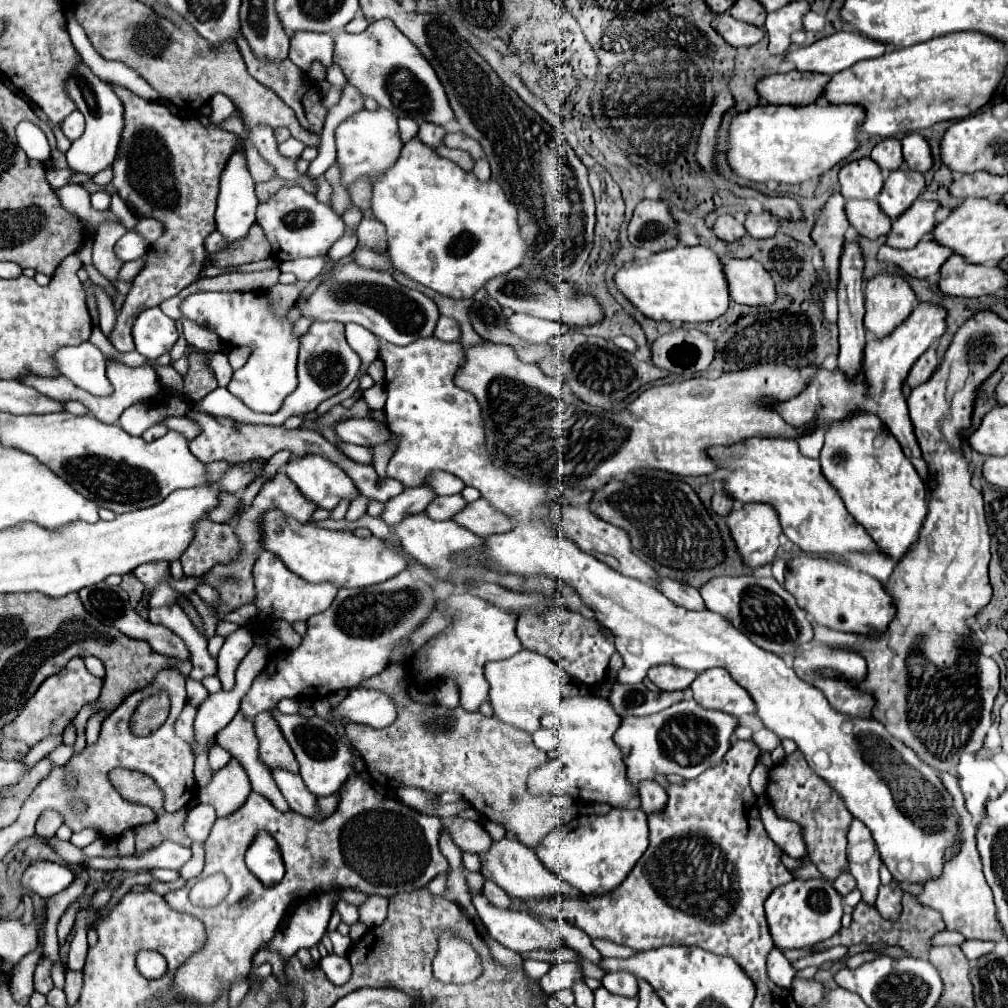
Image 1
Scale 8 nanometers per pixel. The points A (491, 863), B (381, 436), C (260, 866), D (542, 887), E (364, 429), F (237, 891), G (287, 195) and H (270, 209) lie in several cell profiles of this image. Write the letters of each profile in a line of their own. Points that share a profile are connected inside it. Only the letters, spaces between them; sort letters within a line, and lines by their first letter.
A D
B E
C
F
G H

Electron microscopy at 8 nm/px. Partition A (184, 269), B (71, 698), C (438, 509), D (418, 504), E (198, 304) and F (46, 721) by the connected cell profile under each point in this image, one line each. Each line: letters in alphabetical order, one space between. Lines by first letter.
A
B F
C
D
E

